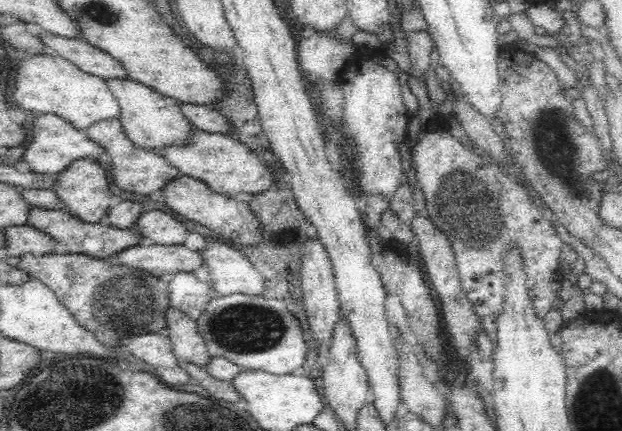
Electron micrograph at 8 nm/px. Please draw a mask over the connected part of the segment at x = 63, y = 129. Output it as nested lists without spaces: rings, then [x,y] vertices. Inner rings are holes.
[[[39,114],[30,123],[33,129],[33,140],[25,149],[21,161],[29,164],[29,170],[32,172],[43,172],[44,174],[59,174],[78,159],[89,159],[95,161],[99,155],[105,153],[102,144],[89,139],[74,124],[67,122],[66,119],[54,114]]]

